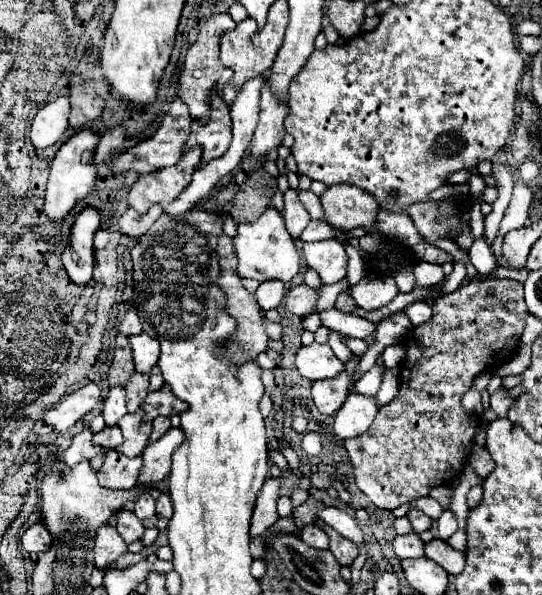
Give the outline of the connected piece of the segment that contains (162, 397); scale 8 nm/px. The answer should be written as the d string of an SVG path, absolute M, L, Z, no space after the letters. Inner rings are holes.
M163 385L159 391L151 391L147 399L143 401L143 411L149 421L153 421L159 415L173 417L173 415L183 413L185 409L187 409L185 401L177 399L173 393L167 393L167 385Z

